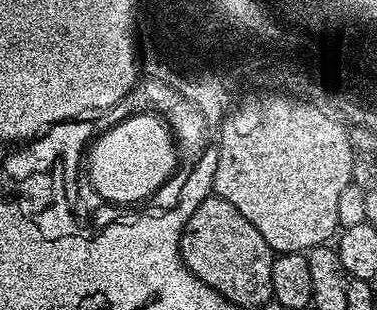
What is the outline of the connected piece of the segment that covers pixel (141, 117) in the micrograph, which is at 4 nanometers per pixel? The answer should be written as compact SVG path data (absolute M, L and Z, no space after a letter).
M147 111L130 115L110 127L111 129L106 132L100 132L93 143L93 182L96 183L99 193L104 192L102 202L114 206L129 203L136 205L142 195L156 192L176 172L175 147L177 148L177 145L175 139L167 123L158 114Z

